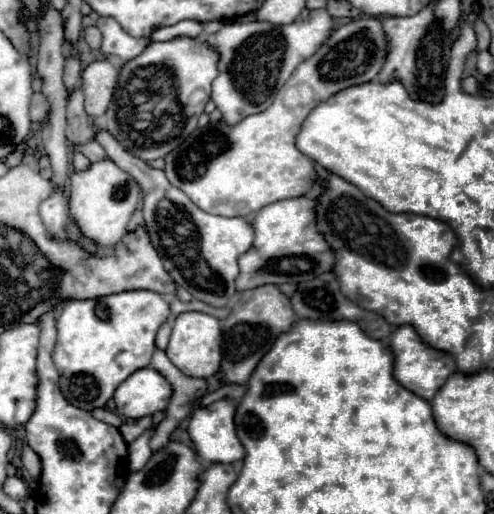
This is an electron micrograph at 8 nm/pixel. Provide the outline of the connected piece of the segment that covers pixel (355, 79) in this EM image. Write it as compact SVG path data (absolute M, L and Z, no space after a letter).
M378 18L350 20L348 24L334 30L326 38L326 44L322 44L312 58L304 60L296 68L296 72L276 94L276 100L272 102L268 110L248 116L236 126L226 126L224 122L216 122L204 130L194 130L194 134L190 134L180 148L176 148L164 158L166 160L164 170L168 180L176 188L184 190L198 208L210 214L220 214L220 216L250 218L252 214L256 214L262 206L268 206L270 202L304 196L312 188L318 174L316 174L314 162L306 158L302 152L298 152L296 148L296 136L298 136L298 130L302 128L302 122L306 120L310 110L318 106L318 102L324 102L326 98L332 98L334 94L350 86L372 82L378 76L382 62L386 62L386 50L388 50L386 34Z

